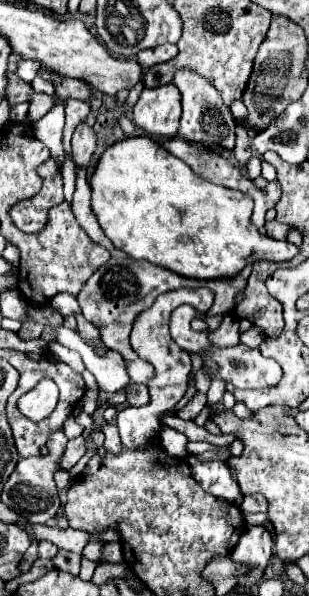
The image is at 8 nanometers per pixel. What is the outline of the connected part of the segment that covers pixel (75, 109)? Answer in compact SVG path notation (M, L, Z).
M68 99L64 107L66 107L66 125L64 125L64 133L62 133L64 153L66 153L66 157L72 157L71 138L74 127L80 121L86 121L86 115L90 113L90 107L88 107L88 103L74 101L74 99Z

